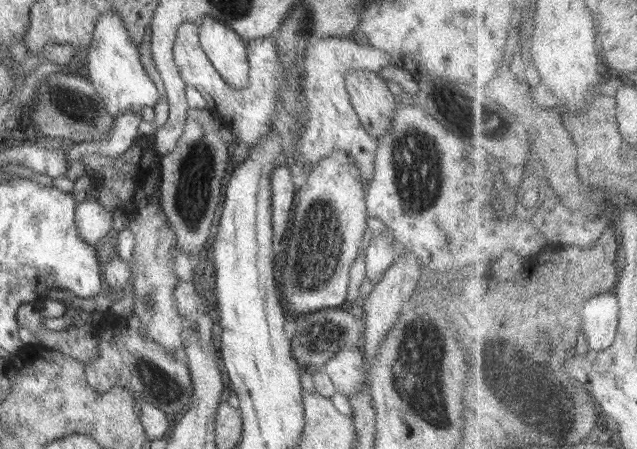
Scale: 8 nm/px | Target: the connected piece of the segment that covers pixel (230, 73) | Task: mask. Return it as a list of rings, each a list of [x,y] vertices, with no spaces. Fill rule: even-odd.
[[[206,16],[199,24],[200,46],[218,74],[238,90],[249,86],[248,43],[217,18]]]

